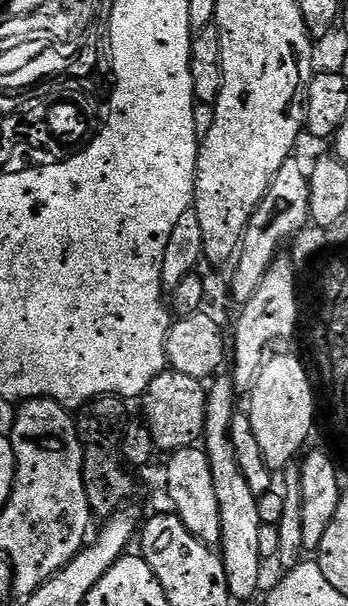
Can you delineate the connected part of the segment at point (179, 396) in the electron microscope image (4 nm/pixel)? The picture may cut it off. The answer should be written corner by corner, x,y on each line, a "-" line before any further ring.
170,370
157,374
157,378
149,382
147,391
141,397
143,403
141,416
149,434
153,434
153,442
160,453
170,454
182,448
193,448
204,439
207,393
204,381
189,378
189,374

